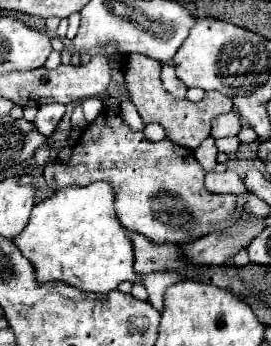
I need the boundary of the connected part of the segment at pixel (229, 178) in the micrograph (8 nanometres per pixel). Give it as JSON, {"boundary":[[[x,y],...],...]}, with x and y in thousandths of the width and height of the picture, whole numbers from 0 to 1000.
{"boundary":[[[838,491],[823,503],[771,497],[756,509],[756,538],[786,561],[867,561],[867,566],[882,566],[882,561],[904,555],[897,520],[867,497],[852,497],[852,491]]]}

